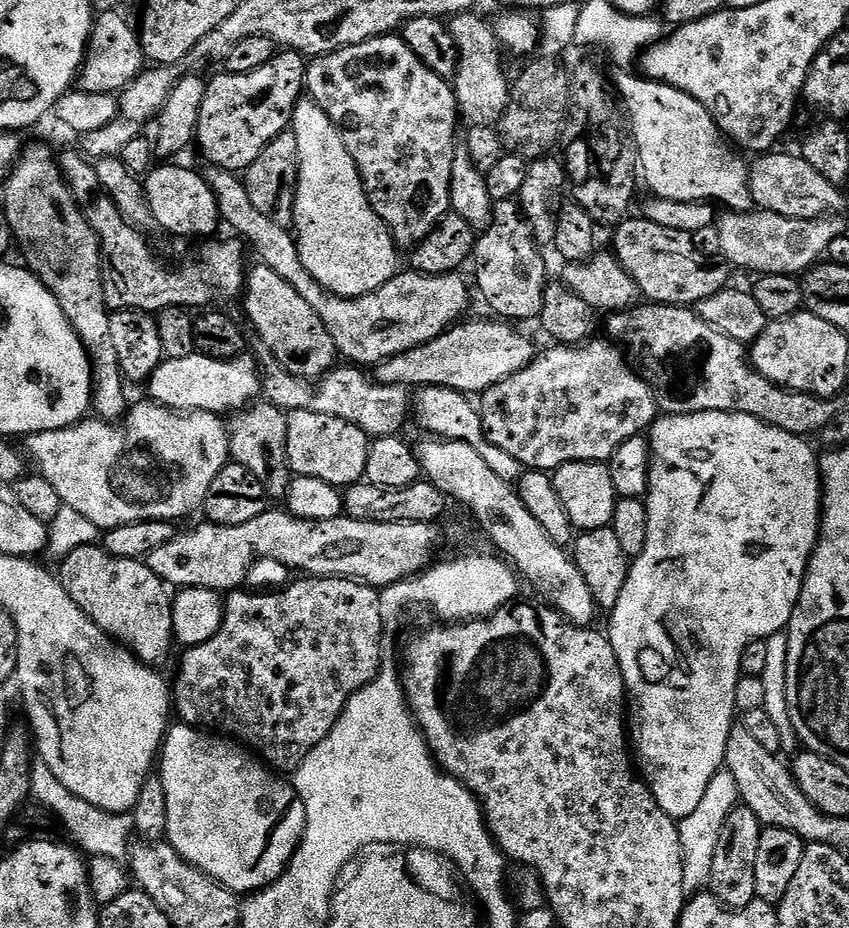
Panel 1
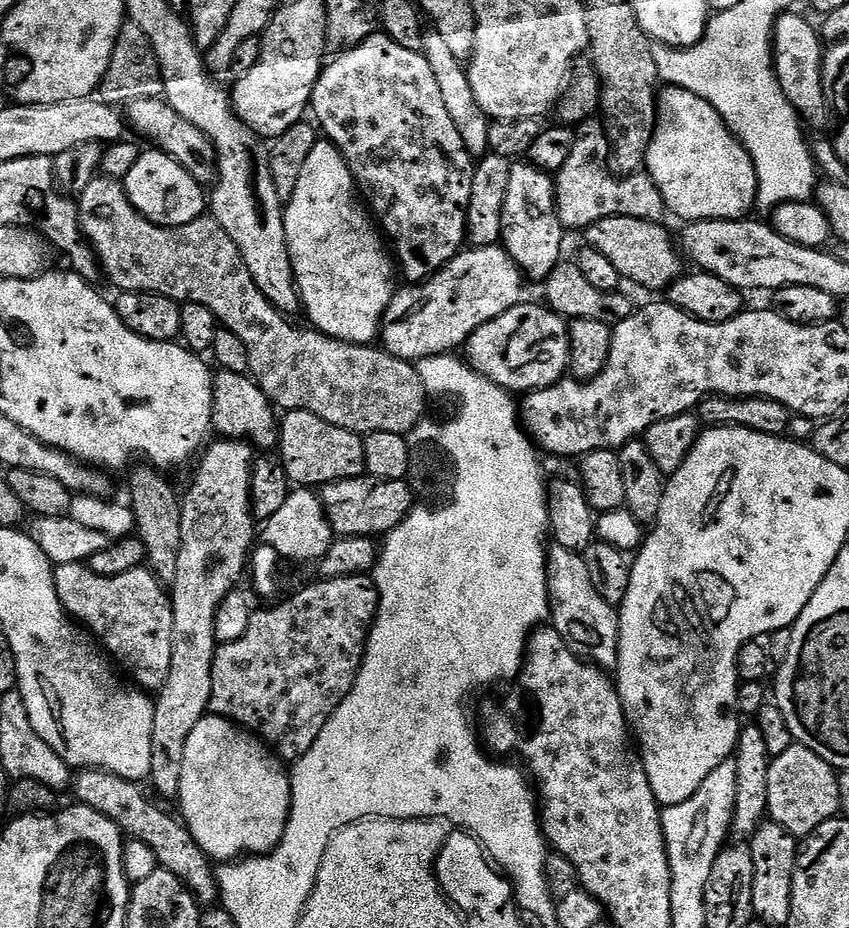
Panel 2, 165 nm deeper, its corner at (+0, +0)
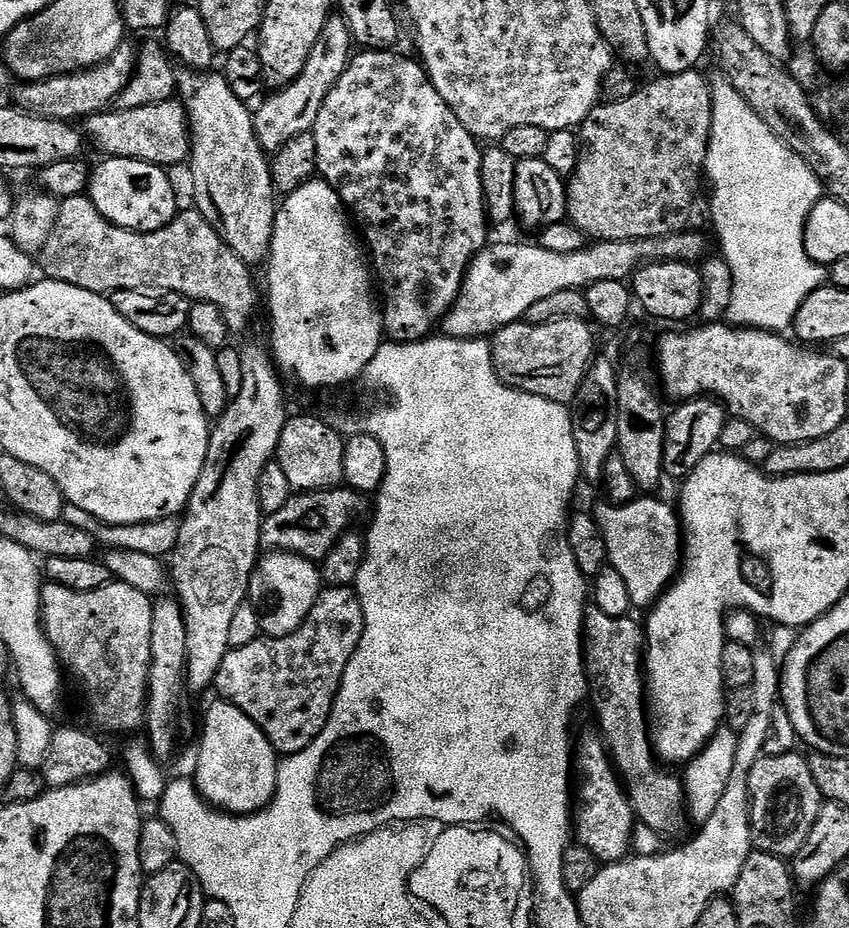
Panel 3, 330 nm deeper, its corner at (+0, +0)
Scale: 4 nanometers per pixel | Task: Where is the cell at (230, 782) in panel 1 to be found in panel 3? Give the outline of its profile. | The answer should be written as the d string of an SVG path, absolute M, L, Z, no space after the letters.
M217 699L204 716L194 783L213 809L233 816L251 816L268 806L276 793L278 753L264 731L238 706Z

